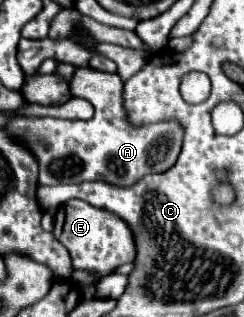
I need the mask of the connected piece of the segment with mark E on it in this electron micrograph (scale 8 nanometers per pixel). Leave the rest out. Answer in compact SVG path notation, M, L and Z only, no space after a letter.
M68 200L58 210L60 212L54 216L54 234L68 248L74 270L86 270L96 274L96 278L104 278L122 264L136 260L134 234L116 214L94 208L84 200Z

